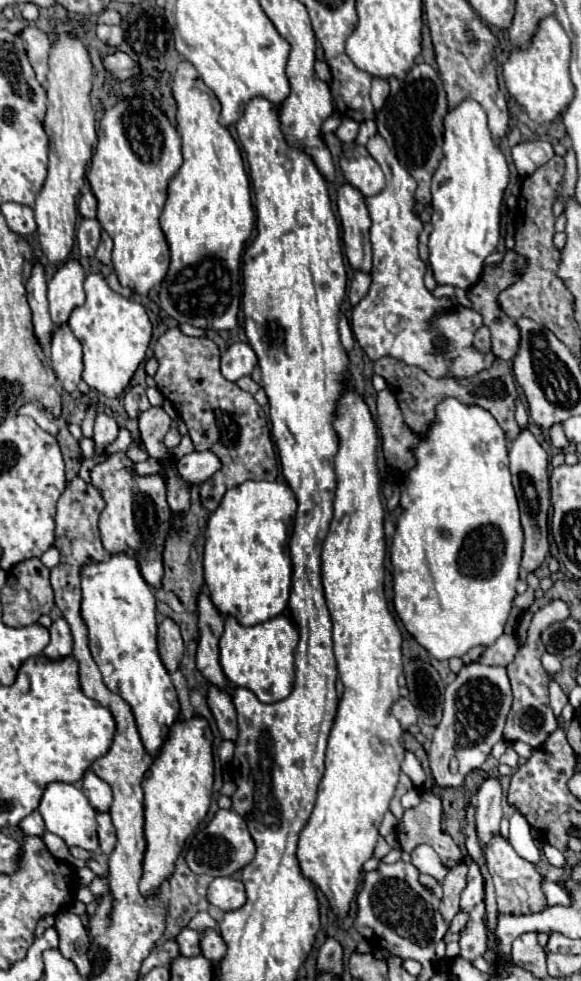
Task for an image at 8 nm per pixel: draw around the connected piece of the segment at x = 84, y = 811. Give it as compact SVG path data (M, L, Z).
M49 783L41 805L39 805L39 813L43 815L45 827L47 831L59 835L69 847L83 847L87 851L95 851L99 847L97 841L97 821L95 821L95 809L89 805L87 797L83 795L83 791L77 785L71 783Z

